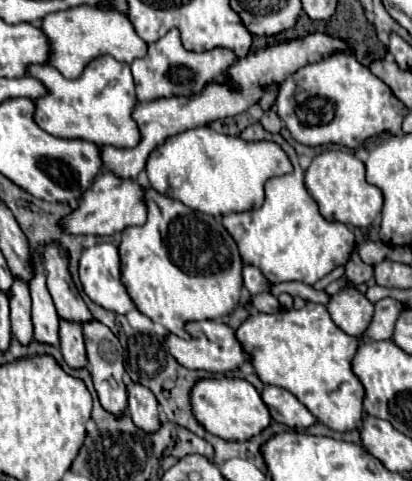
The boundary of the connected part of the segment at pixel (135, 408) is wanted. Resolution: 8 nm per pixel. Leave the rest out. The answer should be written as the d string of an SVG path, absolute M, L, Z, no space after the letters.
M128 381L128 413L130 419L134 421L136 427L144 429L146 433L152 433L160 427L160 419L158 419L158 401L154 397L154 393L134 381Z

